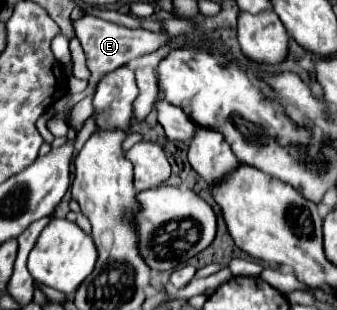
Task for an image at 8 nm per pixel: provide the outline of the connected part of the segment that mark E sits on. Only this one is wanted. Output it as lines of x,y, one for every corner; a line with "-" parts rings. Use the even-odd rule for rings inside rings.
82,16
82,18
76,18
72,20
72,28
76,32
76,38
80,40
82,48
84,48
84,54
86,54
86,64
92,72
92,78
88,82
88,88
86,92
82,94
72,94
72,96
64,96
60,98
54,106
56,106
56,116
64,118
66,110
72,108
76,102
80,102
84,96
88,96
92,90
96,90
96,84
98,80
102,78
104,72
110,72
110,70
116,70
124,64
128,64
130,60
134,60
136,56
144,56
144,54
150,54
150,52
166,52
170,48
170,38
164,36
164,34
156,34
156,32
150,32
150,30
132,30
132,28
126,28
126,26
120,26
120,24
114,24
114,22
106,22
106,20
100,20
100,18
94,18
94,16

